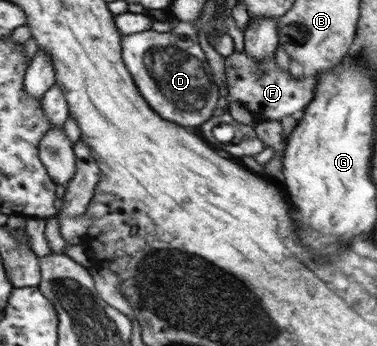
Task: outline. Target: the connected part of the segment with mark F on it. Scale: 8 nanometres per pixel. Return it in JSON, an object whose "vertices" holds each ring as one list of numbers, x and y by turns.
{"vertices":[[234,52,225,58,226,80,228,80,227,100,238,101,241,106,264,121,280,122,282,118,292,118,296,112,303,111,315,95,319,83,316,76,303,79,292,79,289,73,280,71,276,65,275,56,267,62,257,62,247,52]]}

